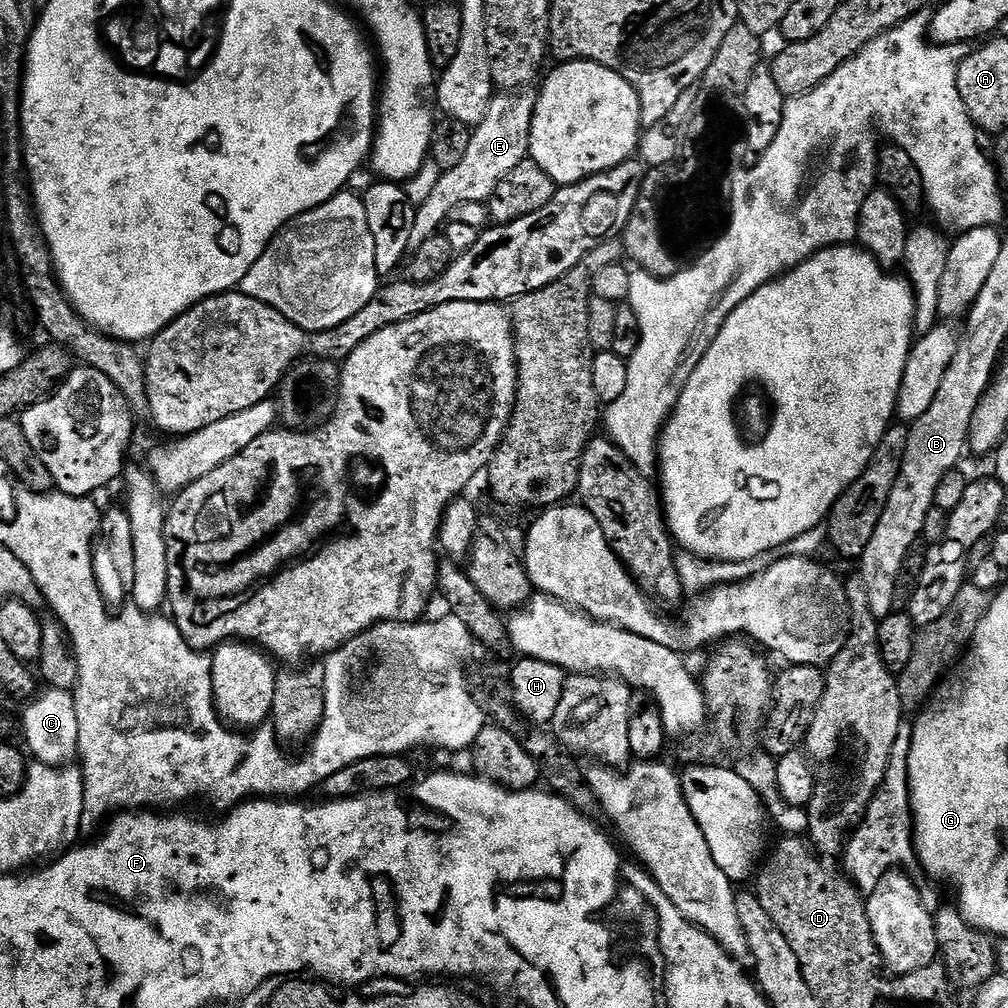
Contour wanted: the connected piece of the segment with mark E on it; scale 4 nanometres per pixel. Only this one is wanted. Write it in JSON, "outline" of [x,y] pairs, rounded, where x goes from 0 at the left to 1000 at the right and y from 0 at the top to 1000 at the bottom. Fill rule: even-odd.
{"outline":[[[528,89],[491,92],[485,108],[482,109],[482,115],[468,131],[468,140],[464,150],[459,154],[458,161],[450,169],[438,171],[435,185],[431,185],[427,196],[423,196],[423,200],[414,205],[410,243],[416,244],[423,236],[434,233],[445,221],[449,208],[455,202],[484,199],[490,192],[490,185],[494,185],[494,181],[498,181],[498,177],[502,177],[502,173],[506,173],[510,165],[525,158],[524,142],[532,108],[532,96],[533,92]]]}

